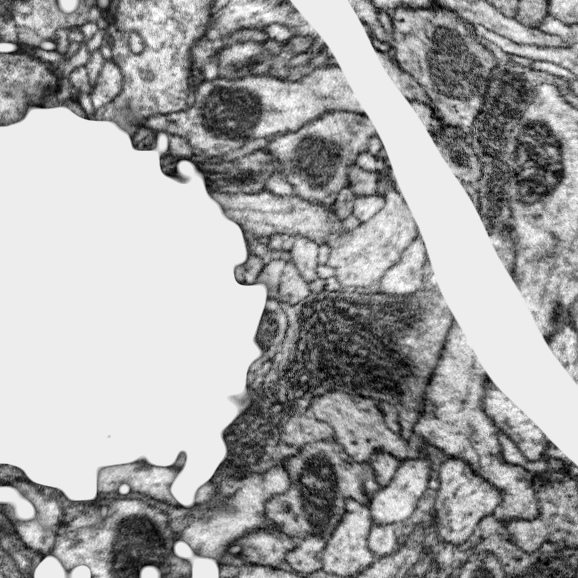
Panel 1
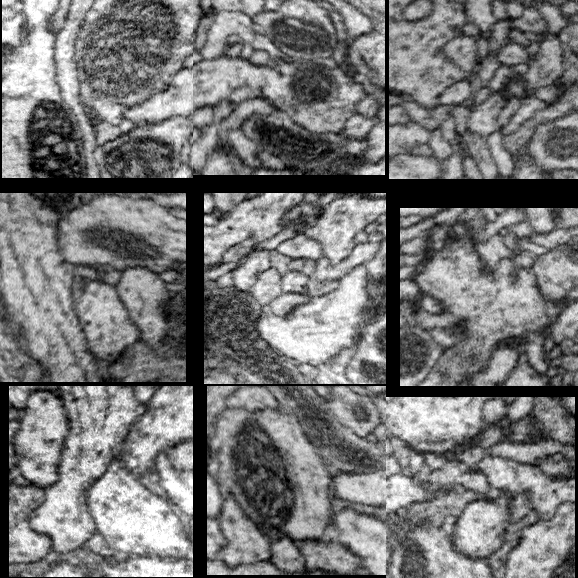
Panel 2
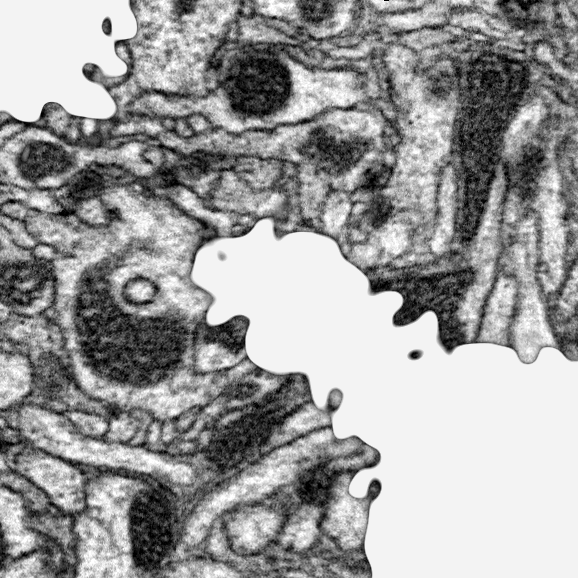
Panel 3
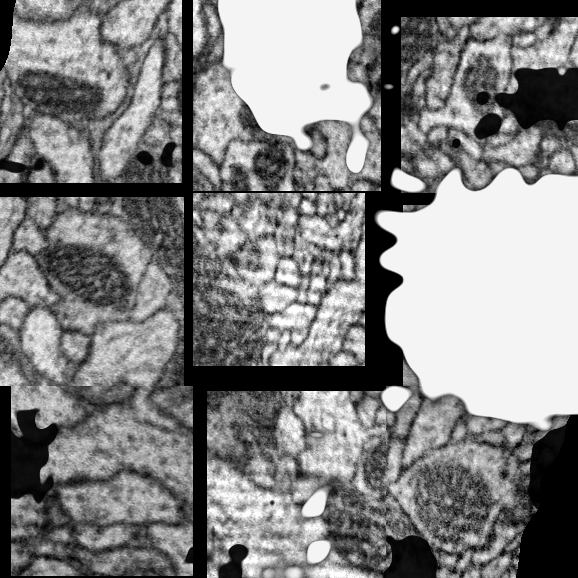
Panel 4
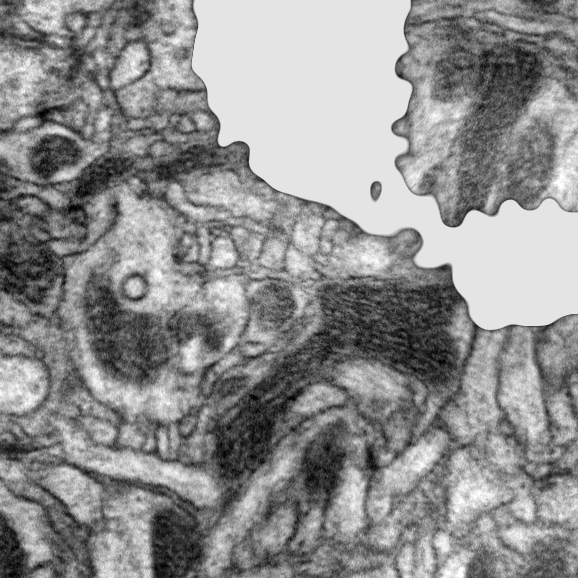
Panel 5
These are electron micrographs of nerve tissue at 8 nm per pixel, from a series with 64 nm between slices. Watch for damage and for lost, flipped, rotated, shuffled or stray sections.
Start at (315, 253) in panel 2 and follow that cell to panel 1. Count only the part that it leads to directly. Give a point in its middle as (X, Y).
(278, 243)

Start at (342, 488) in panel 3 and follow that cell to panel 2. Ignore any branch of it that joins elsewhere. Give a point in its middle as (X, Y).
(245, 546)

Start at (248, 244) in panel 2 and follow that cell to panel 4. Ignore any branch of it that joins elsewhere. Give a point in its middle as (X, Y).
(296, 338)

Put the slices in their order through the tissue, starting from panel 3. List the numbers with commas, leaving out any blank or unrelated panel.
3, 5, 1, 4, 2

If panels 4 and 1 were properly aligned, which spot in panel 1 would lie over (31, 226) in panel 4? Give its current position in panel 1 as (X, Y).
(292, 561)

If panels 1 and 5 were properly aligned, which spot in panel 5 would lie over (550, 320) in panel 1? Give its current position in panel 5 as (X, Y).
(514, 352)

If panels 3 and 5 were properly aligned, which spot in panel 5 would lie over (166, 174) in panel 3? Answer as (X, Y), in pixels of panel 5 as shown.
(163, 168)

